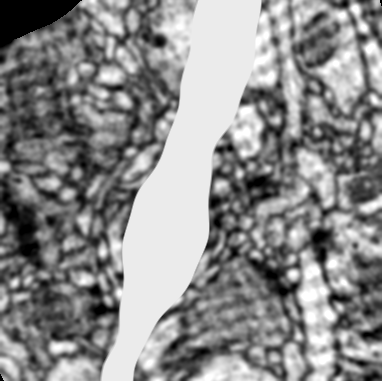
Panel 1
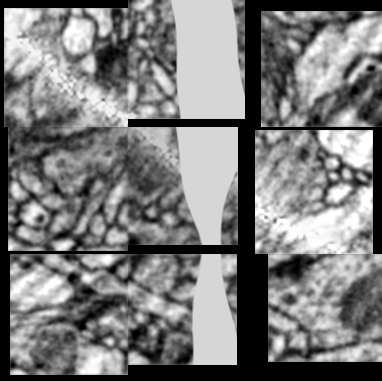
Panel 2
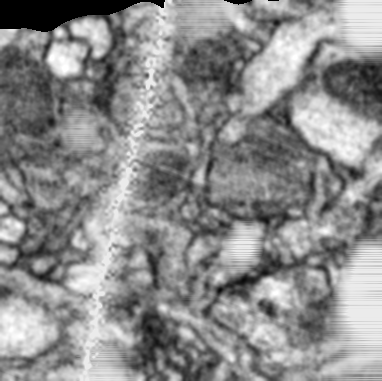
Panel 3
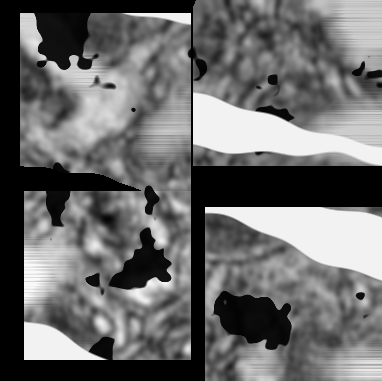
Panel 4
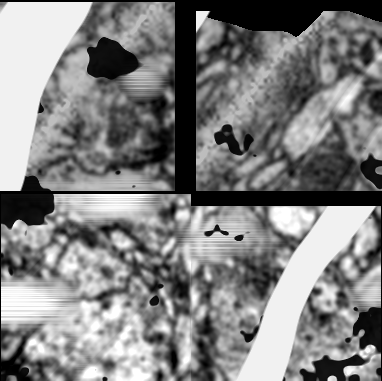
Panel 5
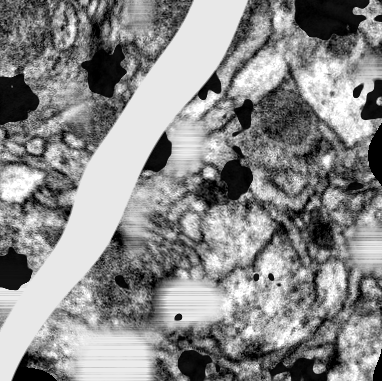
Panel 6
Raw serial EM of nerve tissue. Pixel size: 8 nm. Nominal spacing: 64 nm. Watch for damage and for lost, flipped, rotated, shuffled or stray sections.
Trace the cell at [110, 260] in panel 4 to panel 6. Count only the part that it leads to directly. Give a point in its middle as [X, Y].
[55, 181]

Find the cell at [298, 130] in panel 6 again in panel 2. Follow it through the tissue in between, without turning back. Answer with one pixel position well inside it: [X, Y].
[277, 182]

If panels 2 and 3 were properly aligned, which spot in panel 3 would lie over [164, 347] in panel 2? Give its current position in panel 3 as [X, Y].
[193, 359]

